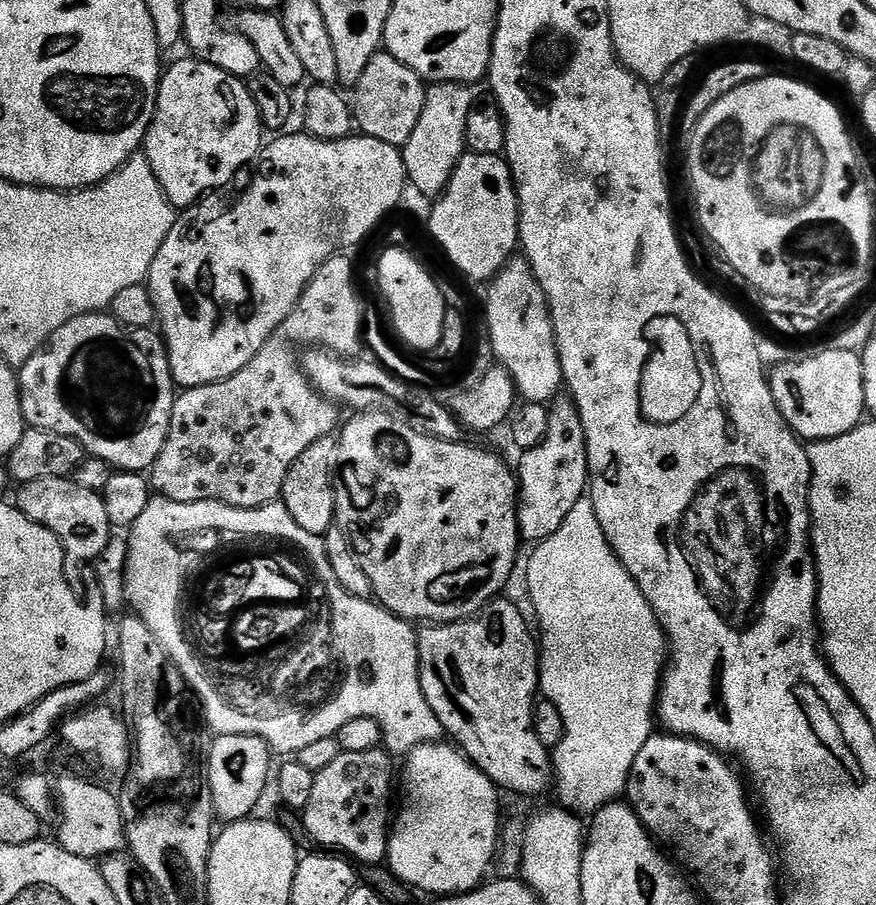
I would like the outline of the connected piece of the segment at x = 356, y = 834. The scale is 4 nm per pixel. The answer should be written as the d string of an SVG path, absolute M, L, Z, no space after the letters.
M375 748L374 750L362 750L361 752L341 752L338 758L334 758L334 762L330 762L330 766L326 766L326 770L316 773L316 781L314 782L314 791L310 794L310 802L305 806L302 819L304 819L304 828L317 840L320 844L325 844L325 849L335 850L337 853L343 854L345 857L351 858L353 861L361 860L364 864L376 864L385 859L388 855L388 834L390 831L390 812L388 816L388 803L392 800L392 760L393 757L387 751Z

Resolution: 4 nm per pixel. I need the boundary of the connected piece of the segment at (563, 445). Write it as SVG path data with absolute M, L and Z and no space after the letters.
M553 399L548 408L548 425L542 442L519 457L516 520L525 541L539 542L554 534L566 522L566 514L574 510L574 502L585 499L588 491L588 451L582 420L571 399L560 399Z

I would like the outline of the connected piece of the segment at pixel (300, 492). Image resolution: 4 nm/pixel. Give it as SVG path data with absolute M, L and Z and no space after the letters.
M335 435L318 438L314 446L309 446L298 457L298 462L290 466L290 474L286 474L286 482L280 491L286 510L290 510L290 518L307 530L309 534L323 537L334 526L336 519L336 485L334 473L338 468L338 440Z

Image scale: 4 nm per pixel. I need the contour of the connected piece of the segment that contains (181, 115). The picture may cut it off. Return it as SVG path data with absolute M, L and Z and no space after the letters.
M195 58L187 59L163 69L156 95L156 113L152 115L152 125L144 135L142 145L142 155L150 162L154 178L158 178L166 198L177 210L198 203L207 192L226 187L252 159L255 161L261 155L266 140L258 106L247 83L239 76L226 74L226 70L218 70L218 66L210 66Z

